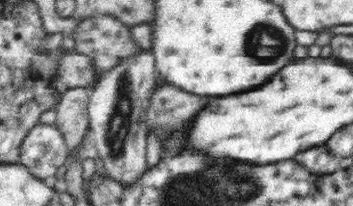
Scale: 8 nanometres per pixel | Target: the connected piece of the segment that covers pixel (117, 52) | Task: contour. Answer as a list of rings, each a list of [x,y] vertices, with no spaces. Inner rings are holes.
[[[91,18],[90,20],[75,23],[80,28],[70,40],[69,46],[77,53],[86,54],[95,61],[94,67],[99,77],[103,72],[111,70],[111,67],[115,66],[119,59],[134,55],[133,53],[138,49],[135,42],[131,40],[131,36],[129,36],[129,26],[122,24],[117,19]]]

